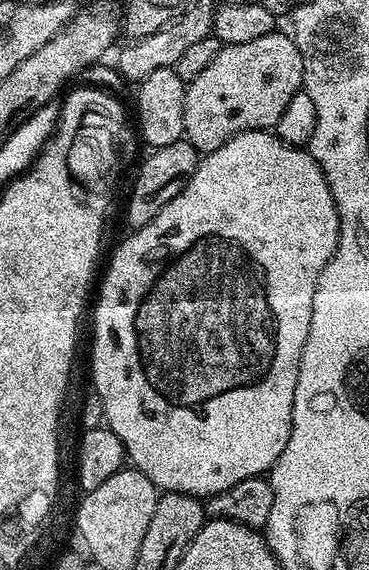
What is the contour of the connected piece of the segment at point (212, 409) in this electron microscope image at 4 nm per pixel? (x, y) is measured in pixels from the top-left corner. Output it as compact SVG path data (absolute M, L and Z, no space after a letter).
M258 130L258 131L256 131L256 132L241 132L241 133L240 133L240 134L239 134L239 135L237 135L237 136L232 136L232 137L231 137L231 138L230 138L230 139L229 139L229 140L228 140L228 142L227 142L227 143L226 143L226 144L224 144L224 145L223 145L223 146L219 146L219 147L218 147L218 148L217 148L217 149L215 149L215 151L213 151L213 152L207 152L207 153L204 153L204 155L202 155L202 156L201 156L201 157L200 157L200 159L198 159L198 162L197 162L197 168L196 168L196 169L195 169L195 170L194 170L194 171L193 171L193 173L192 173L192 174L191 174L191 178L190 178L190 179L189 179L189 181L188 181L188 182L187 182L187 183L186 183L186 184L185 184L185 185L184 185L184 186L183 186L183 190L182 190L182 191L181 191L181 192L180 192L180 193L179 193L179 194L175 194L175 198L171 198L171 202L167 202L167 206L163 206L163 210L159 210L159 214L155 214L155 218L151 218L151 222L147 222L147 226L143 226L143 227L142 227L142 228L138 228L138 229L136 229L136 230L133 230L133 231L130 231L130 232L129 232L129 233L128 233L128 234L129 234L129 235L130 235L130 236L129 236L129 237L127 237L127 238L126 238L126 240L125 240L125 241L123 241L123 242L122 242L122 244L121 244L121 245L119 245L119 246L118 246L118 248L117 248L117 249L115 249L115 250L114 250L114 252L113 252L113 257L111 257L111 258L110 258L110 260L109 260L109 269L107 269L107 270L106 270L106 272L105 272L105 277L103 277L103 278L102 278L102 280L101 280L101 293L99 293L99 294L98 294L98 296L97 296L97 309L95 309L95 310L94 310L94 312L93 312L93 388L92 388L92 391L93 391L93 392L94 392L94 393L95 393L95 395L96 395L96 396L98 396L98 397L99 397L99 399L101 399L101 401L102 401L102 402L103 402L103 410L104 410L104 411L105 411L105 418L104 418L104 423L105 423L105 424L106 424L106 425L107 425L107 427L109 427L109 429L111 429L111 430L112 430L112 431L113 431L113 432L114 432L114 433L115 433L115 434L116 434L116 436L117 436L117 437L119 437L119 439L120 439L120 440L121 440L121 441L122 441L122 442L123 442L123 446L124 446L124 447L125 447L125 454L126 454L126 457L128 457L128 459L129 459L129 460L130 460L130 461L131 461L131 464L132 464L132 467L134 467L134 468L136 468L136 469L137 469L137 471L138 471L138 472L142 472L142 474L143 474L143 475L145 475L145 476L146 476L146 477L147 477L147 478L151 478L151 482L152 482L152 483L153 483L153 484L154 484L154 486L155 486L155 487L157 487L157 488L158 488L158 490L160 490L160 491L161 491L161 492L162 492L162 493L167 493L167 492L182 492L182 493L183 493L183 494L187 494L187 495L188 495L188 496L195 496L195 497L198 497L198 498L208 498L208 497L211 497L211 496L214 496L214 495L215 495L215 494L219 494L219 493L220 493L220 492L222 492L222 491L223 491L223 490L227 490L227 489L228 489L228 488L230 488L230 487L231 487L231 486L235 486L235 482L243 482L243 481L244 481L244 480L246 480L246 479L247 479L247 478L251 478L251 477L252 477L252 476L259 476L259 475L262 475L262 474L265 474L265 473L268 473L268 471L269 471L269 469L270 469L270 468L272 468L272 467L273 467L273 463L275 463L275 461L277 461L277 460L278 460L278 459L279 459L279 458L280 458L280 457L281 457L281 455L282 455L282 454L283 454L283 450L284 450L284 449L285 449L285 447L286 447L286 446L287 446L287 442L288 442L288 441L289 441L289 435L290 435L290 434L291 434L291 426L292 426L292 425L293 425L293 403L294 403L294 402L295 402L295 382L296 382L296 381L297 381L297 375L298 375L298 374L299 374L299 362L300 362L300 361L301 361L301 355L302 355L302 354L303 354L303 346L304 346L304 345L305 345L305 343L306 343L306 342L307 342L307 330L311 330L311 310L312 310L312 309L313 309L313 299L314 299L314 298L315 298L315 286L316 286L316 285L317 285L317 283L318 283L318 282L319 282L319 274L323 274L323 266L327 266L327 262L328 262L328 261L329 261L329 259L330 259L330 258L331 258L331 257L332 257L332 256L333 256L333 254L334 254L334 252L336 252L336 251L337 251L337 236L338 236L338 235L339 235L339 218L338 218L338 217L337 217L337 207L336 207L336 206L335 206L335 204L334 204L334 202L333 202L333 199L332 199L332 198L331 198L331 190L330 190L330 189L329 189L329 187L328 187L328 186L327 186L327 178L326 178L326 177L325 177L325 175L324 175L324 174L323 174L323 170L322 170L322 169L321 169L321 167L320 167L320 166L318 166L318 164L317 164L317 160L316 160L316 158L314 158L314 157L313 157L313 156L312 156L312 154L311 154L311 153L310 153L310 152L308 152L308 150L306 150L306 149L305 149L305 148L304 148L304 147L301 147L301 146L294 146L294 145L292 145L292 144L284 144L284 143L283 143L283 141L281 141L281 139L279 139L279 138L278 138L278 136L277 136L277 135L276 135L276 134L274 134L274 133L273 133L273 132L272 132L272 131L269 131L269 130Z

